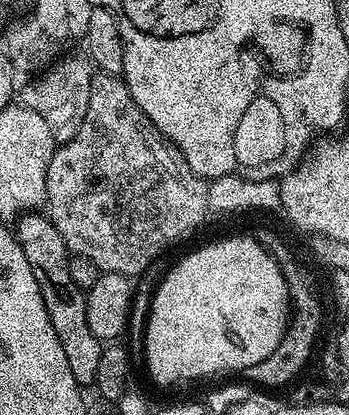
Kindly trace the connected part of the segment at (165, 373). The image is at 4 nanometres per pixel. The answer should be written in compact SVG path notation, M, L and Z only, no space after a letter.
M236 235L233 239L220 239L217 243L208 243L205 247L200 247L197 251L192 251L181 263L176 263L161 278L160 285L152 296L152 308L148 310L148 328L144 334L144 349L142 358L148 362L148 371L152 374L152 379L156 383L176 383L179 379L200 379L203 375L216 375L219 371L240 371L247 372L249 367L258 365L274 349L278 349L278 341L282 341L284 330L288 328L290 318L290 296L288 286L284 280L284 274L276 258L260 244L259 238L247 239L244 235Z

